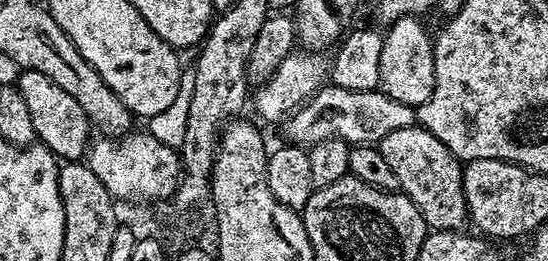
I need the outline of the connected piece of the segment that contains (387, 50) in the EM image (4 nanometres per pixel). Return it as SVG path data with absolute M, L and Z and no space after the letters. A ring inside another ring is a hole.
M416 16L400 18L391 23L384 34L382 44L382 60L378 67L380 85L378 89L386 96L399 100L407 106L419 108L430 100L434 92L434 45L433 35L423 26L421 19Z

